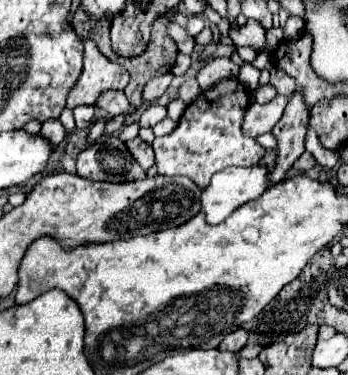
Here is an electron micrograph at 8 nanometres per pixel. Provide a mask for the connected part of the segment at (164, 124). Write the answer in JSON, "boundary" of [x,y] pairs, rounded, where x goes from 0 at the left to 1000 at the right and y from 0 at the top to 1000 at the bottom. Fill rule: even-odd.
{"boundary":[[[474,315],[451,336],[440,336],[440,357],[445,363],[474,363],[474,357],[491,357],[503,341],[509,341],[509,325],[491,320],[491,315]]]}

